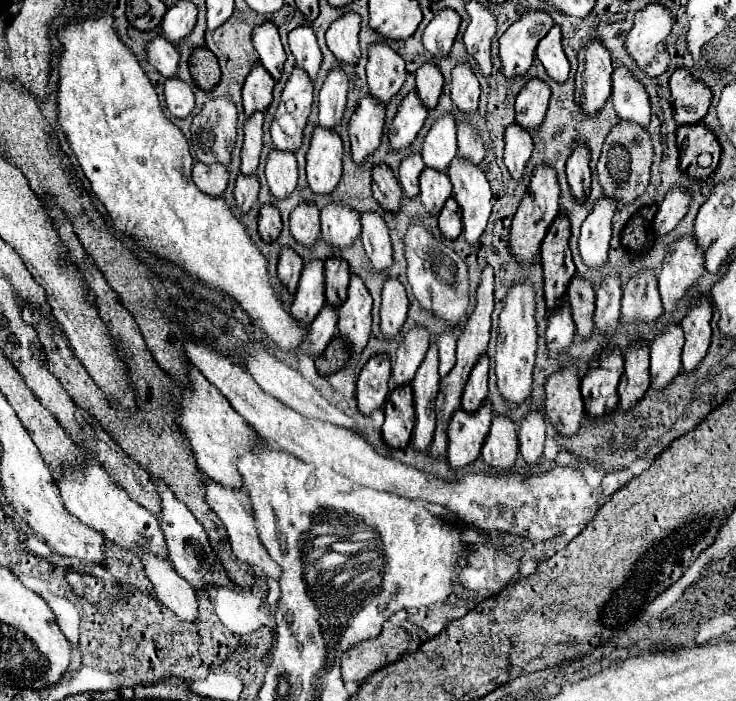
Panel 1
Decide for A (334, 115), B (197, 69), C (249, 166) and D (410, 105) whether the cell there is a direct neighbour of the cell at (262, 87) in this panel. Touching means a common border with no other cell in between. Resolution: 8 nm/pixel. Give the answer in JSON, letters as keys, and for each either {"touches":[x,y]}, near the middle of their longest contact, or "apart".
{"A":"apart","B":"apart","C":{"touches":[254,112]},"D":"apart"}

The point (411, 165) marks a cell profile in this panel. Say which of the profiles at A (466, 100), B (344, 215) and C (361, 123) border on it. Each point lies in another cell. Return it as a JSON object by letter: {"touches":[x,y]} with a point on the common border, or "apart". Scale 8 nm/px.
{"A":"apart","B":"apart","C":"apart"}

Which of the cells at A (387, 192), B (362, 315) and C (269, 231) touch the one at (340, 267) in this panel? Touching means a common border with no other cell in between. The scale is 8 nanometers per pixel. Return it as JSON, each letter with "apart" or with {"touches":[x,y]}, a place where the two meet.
{"A":"apart","B":{"touches":[346,290]},"C":"apart"}

